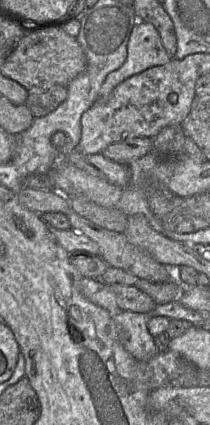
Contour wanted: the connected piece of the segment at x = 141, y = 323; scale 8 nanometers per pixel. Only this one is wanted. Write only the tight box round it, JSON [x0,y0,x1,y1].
[112,311,158,361]

